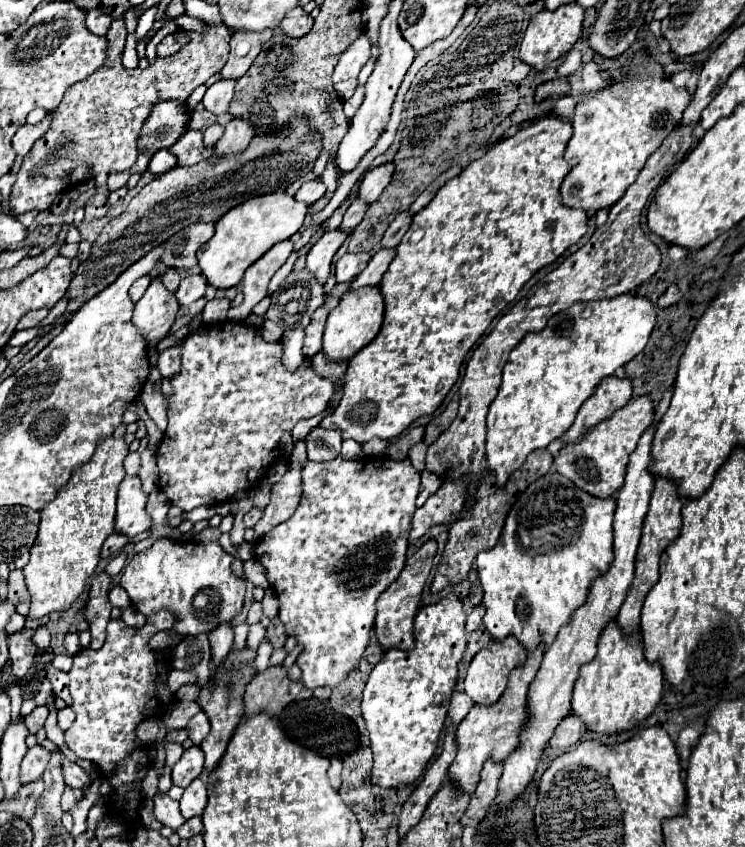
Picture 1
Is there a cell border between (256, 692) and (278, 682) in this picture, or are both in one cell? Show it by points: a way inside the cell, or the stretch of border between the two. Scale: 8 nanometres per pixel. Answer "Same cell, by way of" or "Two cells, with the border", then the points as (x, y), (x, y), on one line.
Same cell, by way of (264, 682)

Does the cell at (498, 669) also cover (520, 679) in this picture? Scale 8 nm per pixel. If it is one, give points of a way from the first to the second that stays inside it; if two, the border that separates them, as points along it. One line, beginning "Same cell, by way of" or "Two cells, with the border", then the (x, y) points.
Two cells, with the border (475, 704), (490, 707), (497, 703), (507, 688), (511, 671), (514, 671), (517, 667), (522, 667), (526, 663), (528, 652)

